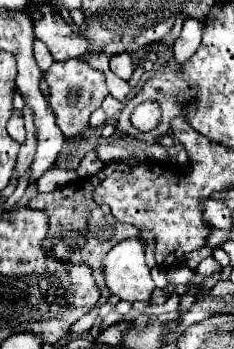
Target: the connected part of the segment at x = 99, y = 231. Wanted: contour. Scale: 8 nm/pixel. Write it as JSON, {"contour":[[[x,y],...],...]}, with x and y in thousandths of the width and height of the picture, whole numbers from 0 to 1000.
{"contour":[[[406,507],[380,513],[329,513],[321,524],[218,547],[218,553],[167,553],[124,576],[132,599],[175,599],[209,622],[209,691],[201,702],[252,742],[286,748],[363,748],[397,771],[397,794],[436,840],[457,828],[440,785],[440,736],[491,708],[509,691],[543,679],[594,679],[594,662],[568,645],[509,639],[466,599],[432,599],[397,576],[397,542],[406,542]]]}

